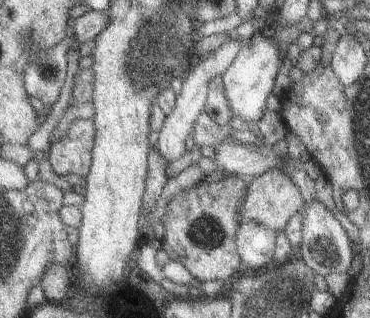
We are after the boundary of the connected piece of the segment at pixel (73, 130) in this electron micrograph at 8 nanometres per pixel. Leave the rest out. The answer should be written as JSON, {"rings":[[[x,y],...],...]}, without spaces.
{"rings":[[[77,118],[65,136],[50,150],[50,163],[57,175],[75,173],[88,179],[94,164],[98,127],[95,118]]]}

